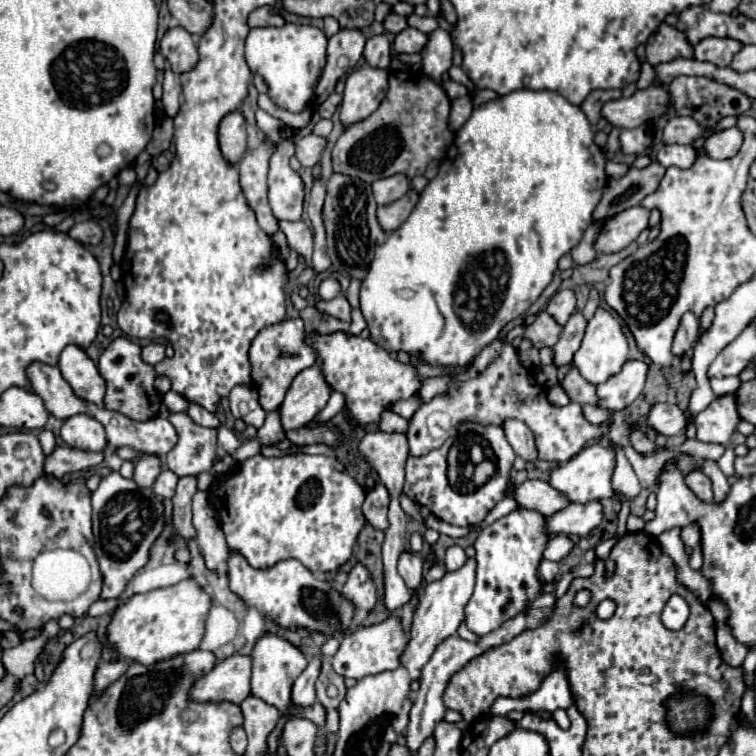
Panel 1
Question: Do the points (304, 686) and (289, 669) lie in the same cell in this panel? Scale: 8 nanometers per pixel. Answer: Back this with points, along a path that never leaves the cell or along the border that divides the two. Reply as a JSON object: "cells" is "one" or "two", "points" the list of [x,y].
{"cells":"two","points":[[310,656],[306,669],[292,684],[290,698],[292,706],[296,708],[307,708],[317,701]]}

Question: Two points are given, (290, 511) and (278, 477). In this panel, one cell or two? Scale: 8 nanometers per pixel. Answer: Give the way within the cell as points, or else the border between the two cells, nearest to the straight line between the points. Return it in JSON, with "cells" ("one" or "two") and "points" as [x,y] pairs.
{"cells":"one","points":[[285,480]]}

